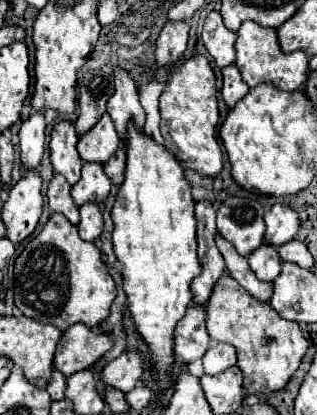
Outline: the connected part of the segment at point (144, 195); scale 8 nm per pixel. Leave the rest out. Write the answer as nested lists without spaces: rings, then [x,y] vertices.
[[[134,122],[128,124],[126,130],[126,174],[124,182],[118,188],[116,204],[112,208],[114,220],[114,254],[124,264],[124,292],[128,296],[128,310],[134,318],[136,330],[146,340],[150,348],[150,362],[154,364],[154,372],[162,382],[162,388],[168,388],[168,374],[174,362],[174,328],[176,322],[186,314],[188,304],[192,302],[190,282],[200,274],[200,260],[198,260],[198,242],[196,242],[196,218],[194,218],[194,198],[192,186],[184,176],[184,168],[180,160],[156,142],[150,134],[138,128]]]

